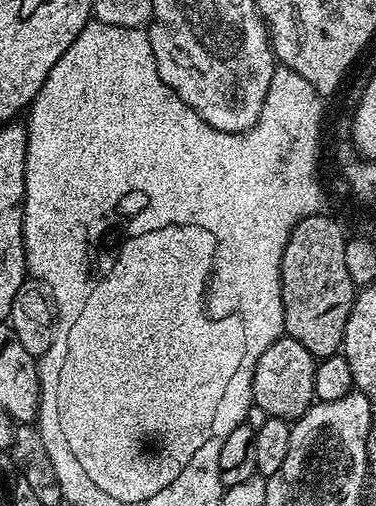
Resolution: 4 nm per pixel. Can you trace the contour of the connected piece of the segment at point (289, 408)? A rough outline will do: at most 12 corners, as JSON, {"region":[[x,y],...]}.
{"region":[[277,338],[256,360],[253,405],[296,420],[316,401],[316,359]]}

